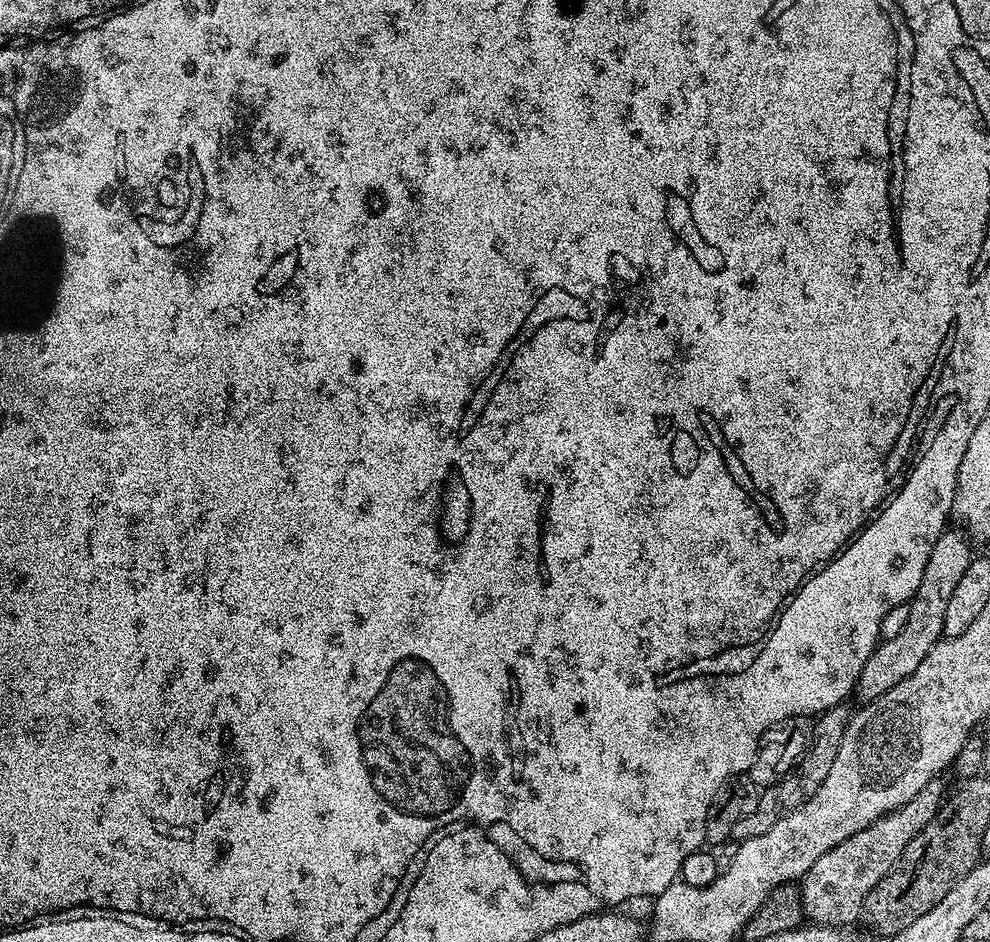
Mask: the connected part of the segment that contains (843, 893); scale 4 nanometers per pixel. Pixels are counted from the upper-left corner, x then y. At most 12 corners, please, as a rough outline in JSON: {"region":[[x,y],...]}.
{"region":[[943,779],[838,842],[802,877],[812,924],[852,926],[940,815]]}

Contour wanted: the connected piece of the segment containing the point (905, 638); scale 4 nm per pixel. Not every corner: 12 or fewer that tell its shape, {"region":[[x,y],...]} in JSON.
{"region":[[963,531],[934,542],[910,619],[881,640],[854,689],[882,698],[944,636],[946,605],[974,558]]}

